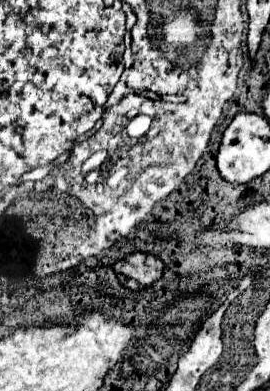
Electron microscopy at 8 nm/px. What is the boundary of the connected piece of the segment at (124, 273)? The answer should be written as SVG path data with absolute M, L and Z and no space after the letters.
M130 253L112 265L118 281L132 289L144 289L162 277L162 261L150 253Z

